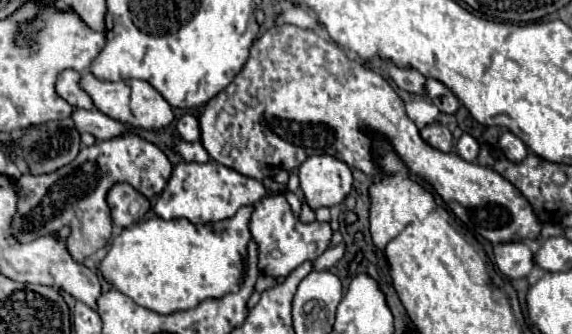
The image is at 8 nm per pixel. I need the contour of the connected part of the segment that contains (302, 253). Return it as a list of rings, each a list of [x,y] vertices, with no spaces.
[[[283,194],[265,196],[261,202],[253,206],[249,230],[259,246],[259,270],[273,278],[289,276],[303,262],[315,260],[327,250],[327,244],[331,240],[331,228],[327,222],[317,222],[317,220],[311,224],[299,222],[299,218],[293,216],[289,202],[285,200]]]

